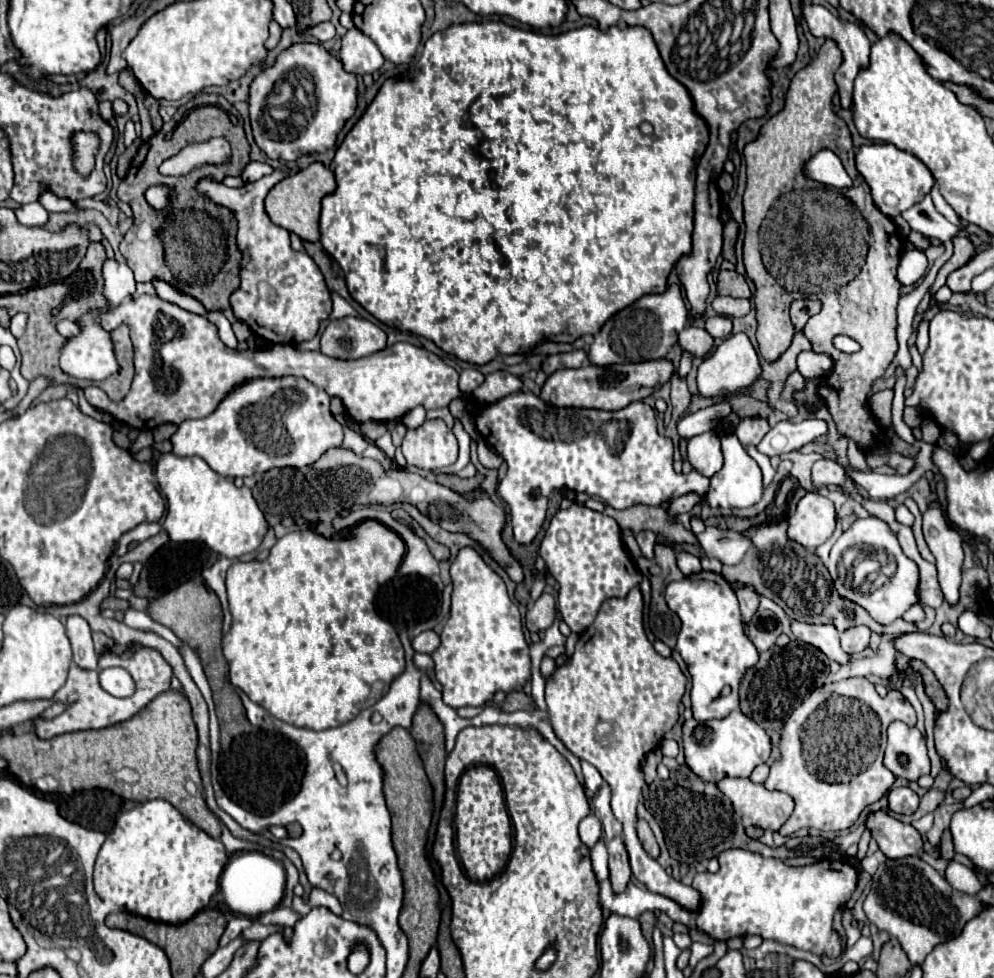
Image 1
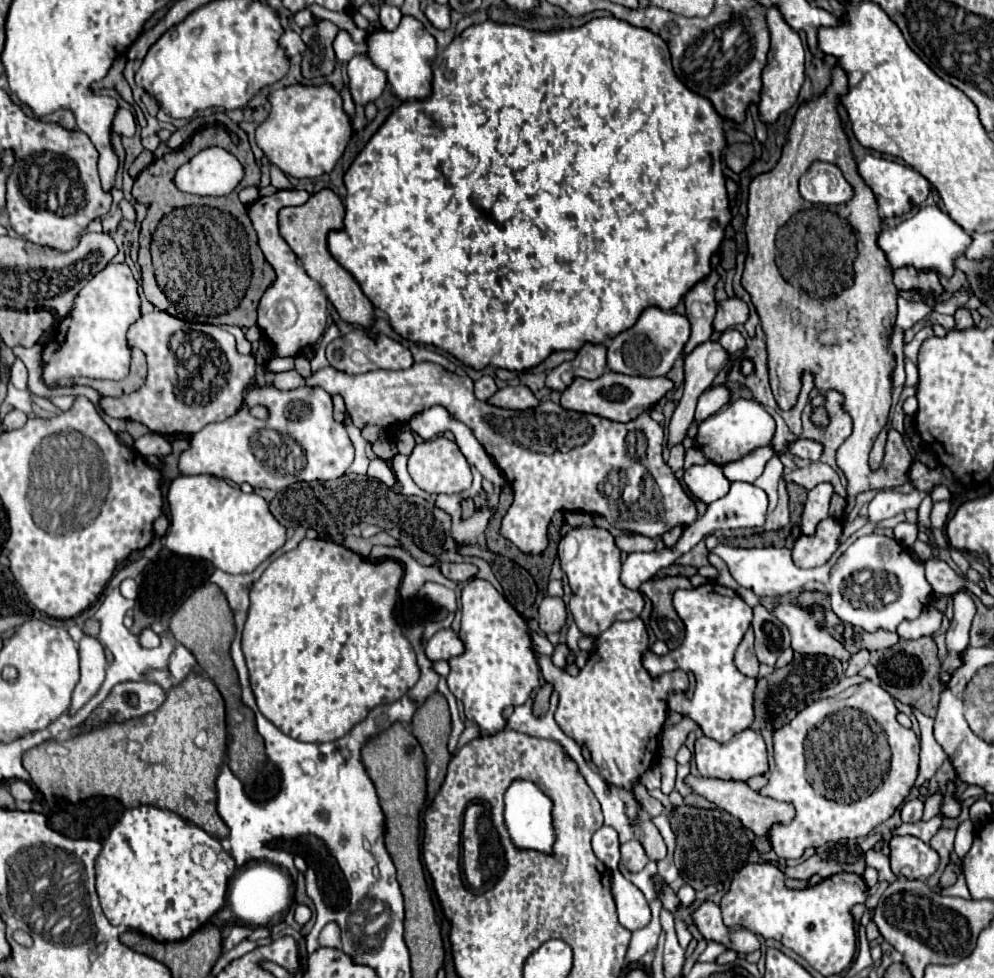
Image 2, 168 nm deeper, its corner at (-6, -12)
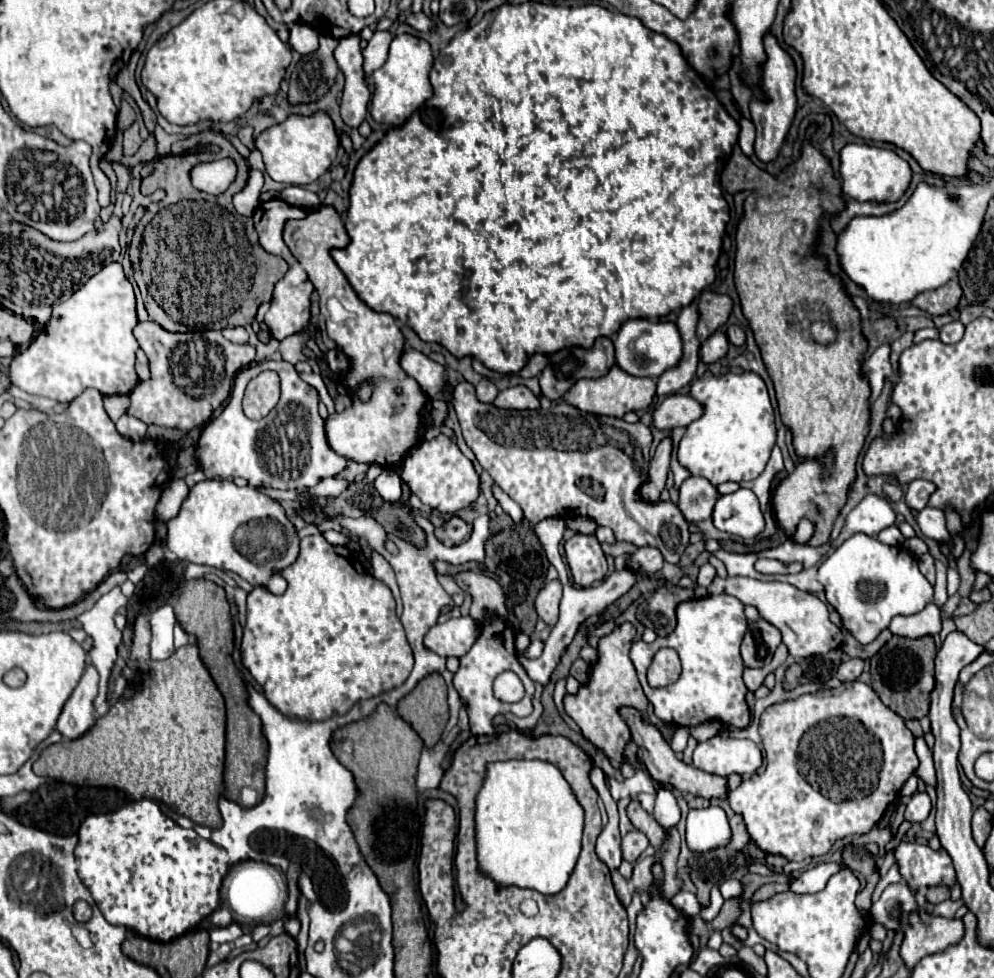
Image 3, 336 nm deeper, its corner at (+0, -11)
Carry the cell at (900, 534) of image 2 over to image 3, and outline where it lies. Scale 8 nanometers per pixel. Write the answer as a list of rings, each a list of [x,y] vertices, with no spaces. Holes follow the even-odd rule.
[[[891,525],[891,527],[887,527],[887,529],[883,529],[879,533],[879,541],[885,543],[885,545],[897,545],[897,547],[901,547],[903,541],[905,541],[905,537],[901,535],[901,531],[899,531],[897,525]]]

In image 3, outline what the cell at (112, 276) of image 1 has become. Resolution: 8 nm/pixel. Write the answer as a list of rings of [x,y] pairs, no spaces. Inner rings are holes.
[[[109,263],[97,275],[93,275],[79,291],[75,291],[65,303],[53,307],[51,319],[45,329],[31,341],[31,345],[17,353],[9,365],[9,379],[19,389],[55,399],[59,403],[71,403],[85,389],[97,389],[101,395],[129,395],[139,377],[135,373],[135,351],[139,343],[133,335],[137,325],[135,293],[129,279],[123,273],[121,263]]]

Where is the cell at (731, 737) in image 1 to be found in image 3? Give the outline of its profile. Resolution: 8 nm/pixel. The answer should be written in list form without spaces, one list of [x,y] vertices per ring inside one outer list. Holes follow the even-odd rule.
[[[715,735],[697,745],[693,765],[707,773],[727,777],[731,773],[753,775],[763,763],[759,747],[749,739],[733,739]]]

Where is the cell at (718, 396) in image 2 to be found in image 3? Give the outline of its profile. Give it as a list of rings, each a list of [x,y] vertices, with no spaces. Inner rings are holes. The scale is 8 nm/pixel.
[[[667,395],[661,405],[653,411],[653,425],[661,431],[675,427],[687,427],[691,421],[701,417],[701,405],[689,395]]]

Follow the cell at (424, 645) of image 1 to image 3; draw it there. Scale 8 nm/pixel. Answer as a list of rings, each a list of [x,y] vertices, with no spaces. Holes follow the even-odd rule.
[[[471,617],[437,623],[425,635],[425,645],[441,657],[463,657],[479,637],[479,625]]]

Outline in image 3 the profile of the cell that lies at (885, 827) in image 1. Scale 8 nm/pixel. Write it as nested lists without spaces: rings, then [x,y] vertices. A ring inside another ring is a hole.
[[[901,841],[895,857],[899,873],[913,889],[935,885],[945,885],[951,889],[957,883],[951,857],[945,849],[933,851],[929,845]]]

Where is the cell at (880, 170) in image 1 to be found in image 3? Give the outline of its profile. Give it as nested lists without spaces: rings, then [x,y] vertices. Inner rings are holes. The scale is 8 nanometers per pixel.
[[[847,143],[841,149],[841,189],[847,197],[857,201],[897,201],[909,181],[911,181],[911,169],[905,159],[901,159],[895,151],[873,147],[865,143]]]

